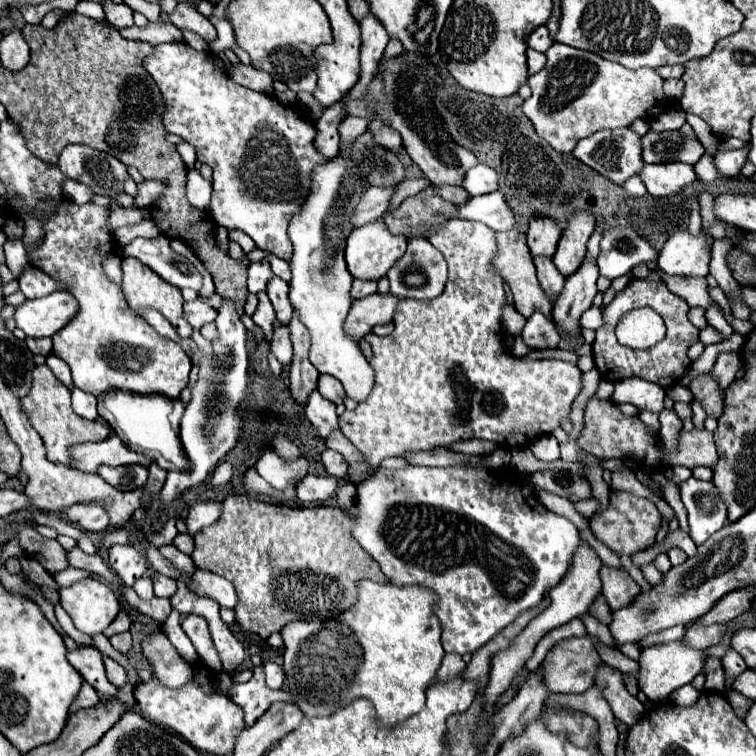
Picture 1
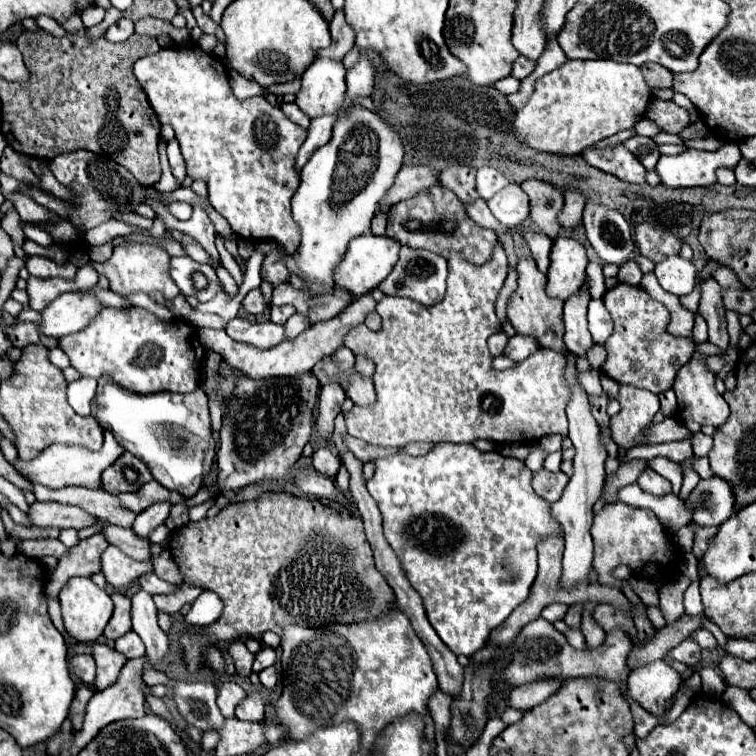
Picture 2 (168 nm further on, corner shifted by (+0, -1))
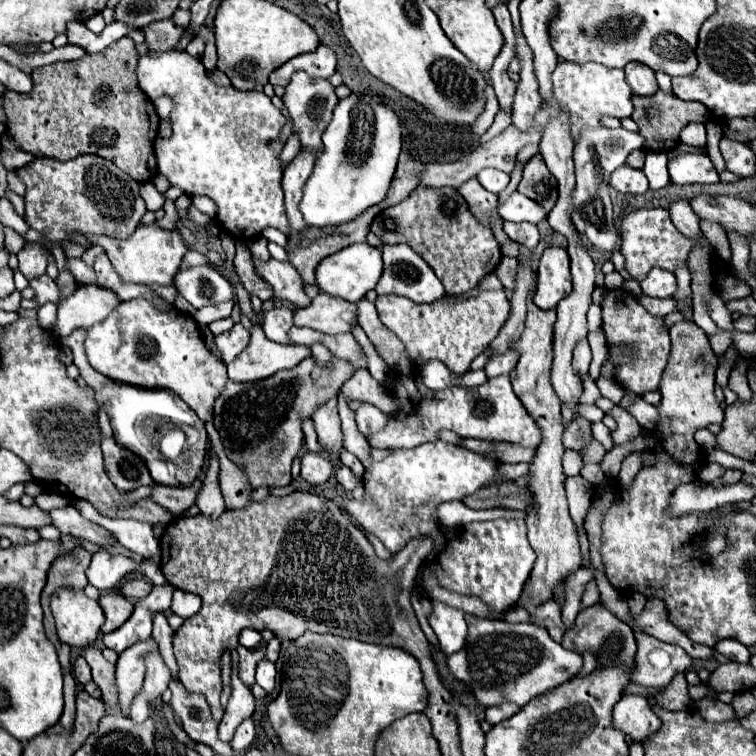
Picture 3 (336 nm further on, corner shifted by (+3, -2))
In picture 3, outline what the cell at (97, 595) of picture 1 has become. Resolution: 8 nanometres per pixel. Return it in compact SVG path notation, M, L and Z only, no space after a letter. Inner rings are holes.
M60 588L50 602L58 638L62 642L86 648L90 646L104 624L104 612L98 600L92 600L84 594L84 590L76 588Z

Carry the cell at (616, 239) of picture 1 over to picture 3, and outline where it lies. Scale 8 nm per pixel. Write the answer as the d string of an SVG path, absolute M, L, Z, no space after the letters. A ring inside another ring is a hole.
M594 128L582 132L582 140L574 146L574 164L576 164L576 188L574 188L574 212L572 220L576 230L588 238L588 242L602 254L612 254L620 248L620 232L614 226L612 202L608 196L608 178L610 174L626 163L628 152L644 148L644 138L639 133L619 128Z

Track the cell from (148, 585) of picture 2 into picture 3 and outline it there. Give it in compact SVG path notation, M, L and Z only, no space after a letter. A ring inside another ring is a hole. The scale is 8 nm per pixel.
M130 580L130 582L126 582L122 588L120 588L120 592L122 592L122 596L126 596L126 598L132 598L132 600L138 600L138 598L144 598L144 596L148 596L150 592L152 592L152 584L150 582L146 582L146 580Z

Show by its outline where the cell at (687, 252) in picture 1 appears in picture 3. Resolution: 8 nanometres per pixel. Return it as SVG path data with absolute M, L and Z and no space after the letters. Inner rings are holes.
M652 268L652 272L640 282L642 292L654 298L670 298L678 290L678 282L674 272L664 268Z

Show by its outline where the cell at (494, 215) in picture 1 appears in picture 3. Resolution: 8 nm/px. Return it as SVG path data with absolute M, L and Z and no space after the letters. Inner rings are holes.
M512 192L500 204L498 214L510 222L532 222L532 224L538 224L540 220L546 218L546 212L542 212L538 204L534 204L528 196L522 196L520 192Z

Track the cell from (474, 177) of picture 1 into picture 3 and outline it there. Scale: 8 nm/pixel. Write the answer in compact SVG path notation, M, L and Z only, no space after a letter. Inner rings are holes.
M484 168L484 170L480 170L476 178L478 178L478 182L480 182L488 192L492 192L492 194L500 194L500 192L508 186L508 182L510 182L510 176L508 176L506 172L494 170L494 168Z

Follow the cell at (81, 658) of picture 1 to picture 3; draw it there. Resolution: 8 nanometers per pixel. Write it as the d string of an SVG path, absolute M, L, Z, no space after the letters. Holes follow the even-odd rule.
M78 656L78 658L74 660L72 674L74 674L74 678L76 678L78 682L82 682L82 684L86 684L88 680L92 680L92 676L90 676L90 666L86 664L86 660L84 660L82 656Z

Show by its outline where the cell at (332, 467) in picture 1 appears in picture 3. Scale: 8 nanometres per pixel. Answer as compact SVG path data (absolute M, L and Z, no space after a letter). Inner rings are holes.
M306 452L302 456L302 470L300 470L300 476L310 482L310 484L324 484L330 474L334 472L334 466L332 462L322 456L322 454L314 454L314 452Z

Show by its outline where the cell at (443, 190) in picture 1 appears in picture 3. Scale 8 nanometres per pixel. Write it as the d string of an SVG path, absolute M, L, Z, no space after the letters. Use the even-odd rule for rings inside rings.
M504 222L504 232L518 244L524 244L528 250L534 250L538 246L538 228L530 222Z

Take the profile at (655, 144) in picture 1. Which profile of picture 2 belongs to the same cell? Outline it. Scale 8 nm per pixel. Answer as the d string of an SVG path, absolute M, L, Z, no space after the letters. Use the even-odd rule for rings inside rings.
M635 135L635 137L627 139L623 145L643 163L643 167L645 167L647 171L651 171L651 169L657 165L657 161L659 161L659 151L657 151L657 143L655 143L653 139Z

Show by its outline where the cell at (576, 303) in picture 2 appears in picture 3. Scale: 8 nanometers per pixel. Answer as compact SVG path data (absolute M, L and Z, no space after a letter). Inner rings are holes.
M580 340L576 346L574 346L574 370L578 372L578 376L584 376L588 372L588 366L590 366L590 360L592 360L592 352L590 352L590 344L588 340Z

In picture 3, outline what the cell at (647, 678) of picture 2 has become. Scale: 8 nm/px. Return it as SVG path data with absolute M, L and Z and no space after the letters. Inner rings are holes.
M624 694L614 706L614 726L626 732L632 742L644 742L660 728L662 720L654 712L648 696Z

